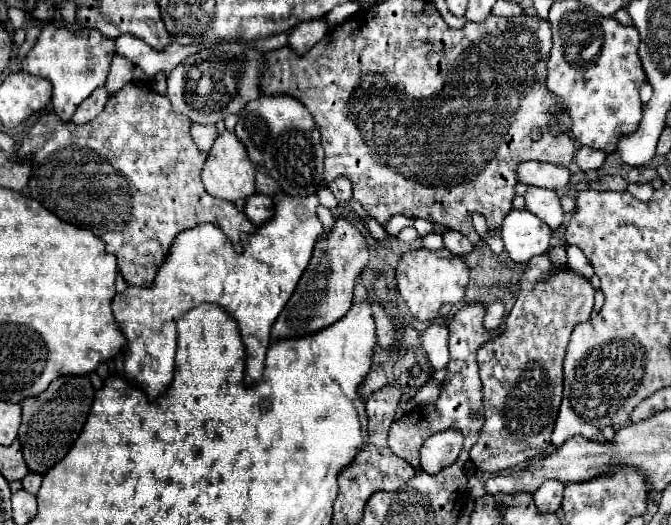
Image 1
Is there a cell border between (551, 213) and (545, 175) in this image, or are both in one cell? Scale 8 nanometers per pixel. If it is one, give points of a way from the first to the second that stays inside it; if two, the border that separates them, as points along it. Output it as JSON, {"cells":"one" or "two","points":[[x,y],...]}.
{"cells":"two","points":[[528,186],[552,189],[553,191],[560,193]]}

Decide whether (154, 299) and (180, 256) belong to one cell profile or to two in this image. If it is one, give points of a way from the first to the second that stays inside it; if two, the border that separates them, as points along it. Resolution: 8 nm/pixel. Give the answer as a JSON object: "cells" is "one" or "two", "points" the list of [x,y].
{"cells":"one","points":[[169,282]]}

